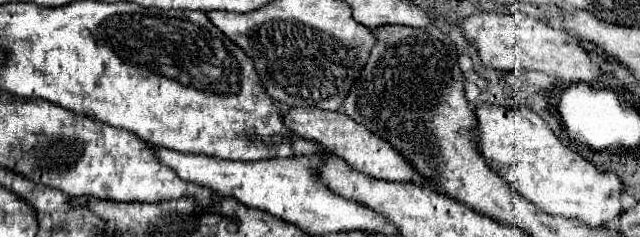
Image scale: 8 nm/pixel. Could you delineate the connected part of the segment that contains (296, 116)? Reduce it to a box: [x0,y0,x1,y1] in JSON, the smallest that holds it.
[284,109,428,185]

